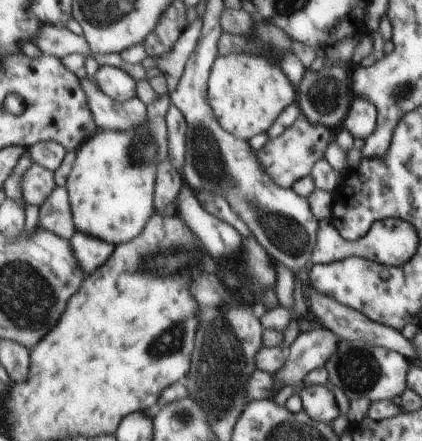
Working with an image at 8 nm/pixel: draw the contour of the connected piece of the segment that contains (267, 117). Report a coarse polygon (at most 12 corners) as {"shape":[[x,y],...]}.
{"shape":[[218,54],[206,99],[219,126],[244,141],[293,102],[279,65]]}

